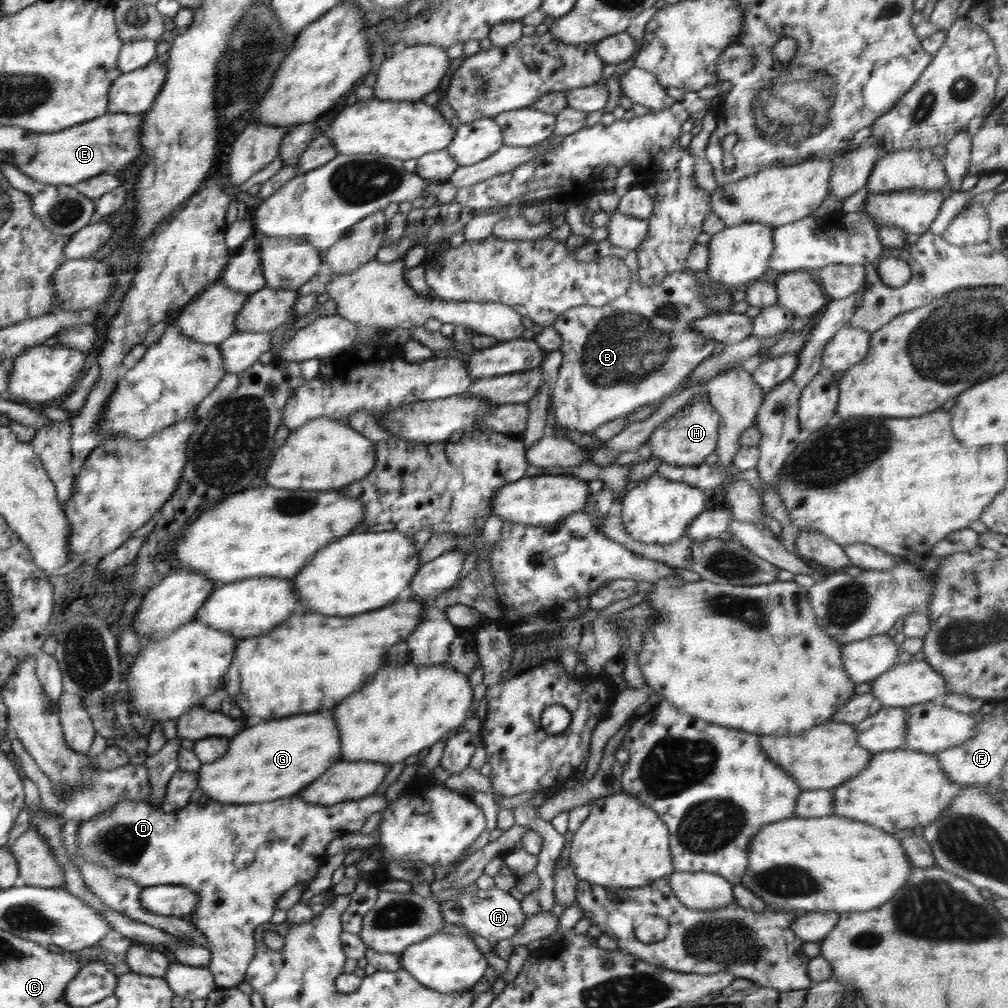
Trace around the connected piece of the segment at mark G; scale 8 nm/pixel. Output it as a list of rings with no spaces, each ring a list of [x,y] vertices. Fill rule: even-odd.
[[[325,708],[323,711],[297,714],[271,721],[254,721],[230,739],[230,746],[222,758],[201,764],[198,771],[198,787],[209,800],[220,803],[263,803],[291,797],[312,784],[332,764],[342,761],[340,742],[332,709]]]

